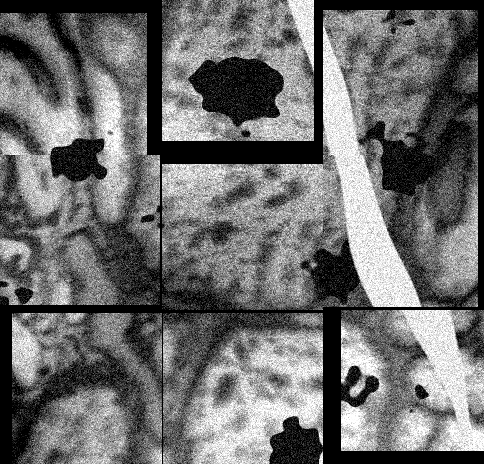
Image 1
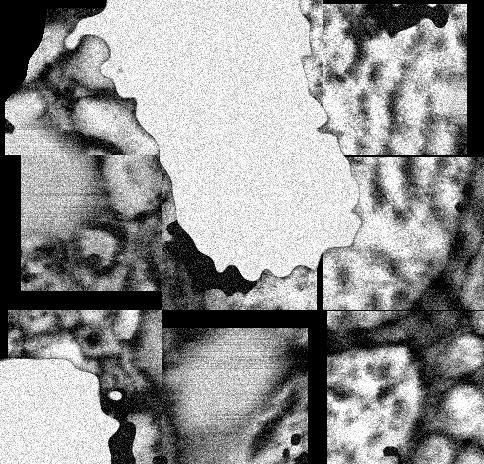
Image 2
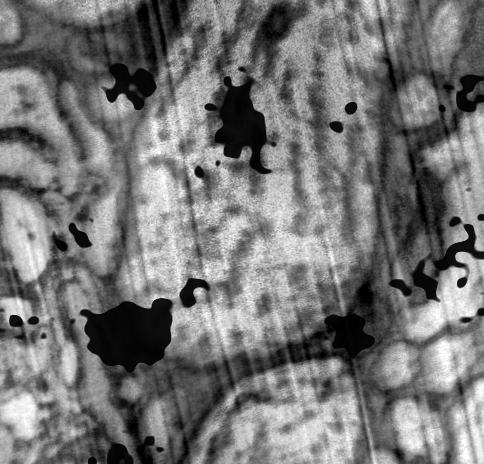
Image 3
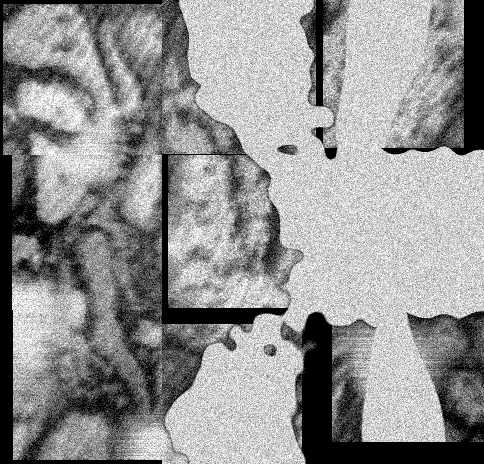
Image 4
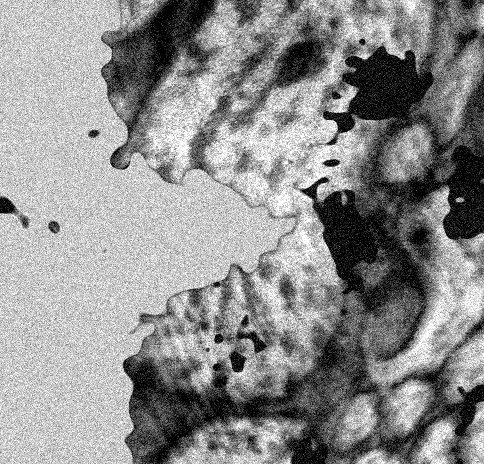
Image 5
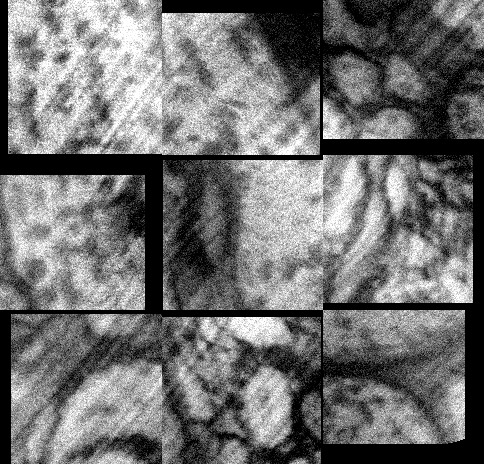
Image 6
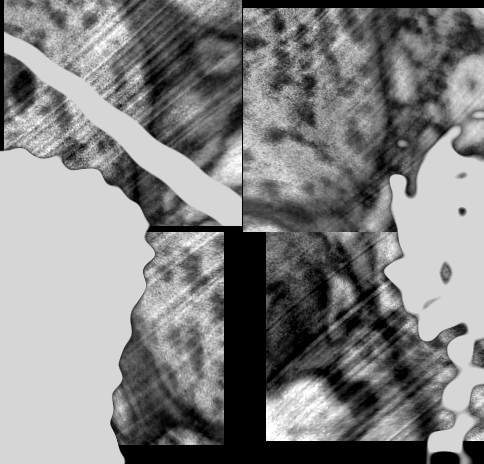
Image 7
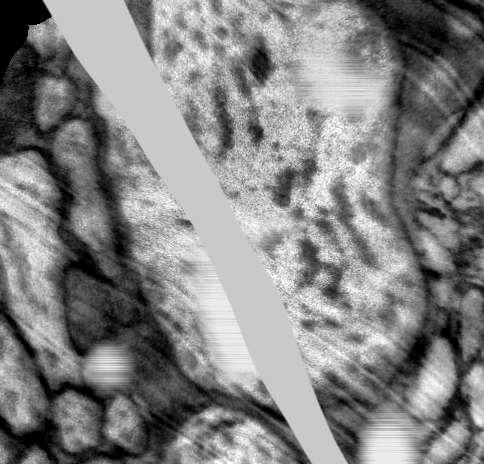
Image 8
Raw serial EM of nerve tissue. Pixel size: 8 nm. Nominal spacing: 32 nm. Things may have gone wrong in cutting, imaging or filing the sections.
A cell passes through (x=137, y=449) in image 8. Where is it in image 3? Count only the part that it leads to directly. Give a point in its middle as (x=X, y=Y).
(x=398, y=367)

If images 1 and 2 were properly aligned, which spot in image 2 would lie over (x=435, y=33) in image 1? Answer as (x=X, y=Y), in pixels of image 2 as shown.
(x=449, y=57)

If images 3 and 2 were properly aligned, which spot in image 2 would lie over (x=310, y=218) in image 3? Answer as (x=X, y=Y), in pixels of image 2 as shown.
(x=390, y=207)

